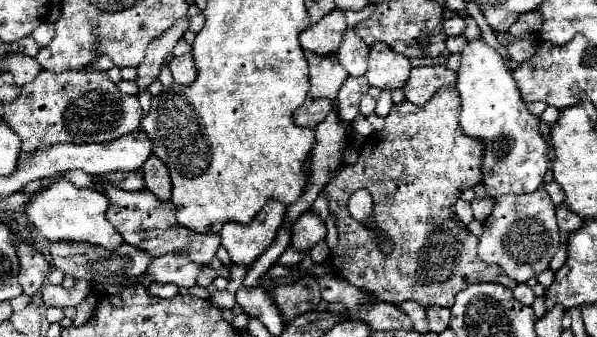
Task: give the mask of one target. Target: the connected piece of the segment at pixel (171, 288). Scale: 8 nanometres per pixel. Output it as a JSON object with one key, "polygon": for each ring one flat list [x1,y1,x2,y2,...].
{"polygon":[[154,283,154,285,148,287,148,291,152,295,156,295,156,297,164,297,164,299,172,299,172,297,178,295,178,287,176,285,158,285,158,283]]}

